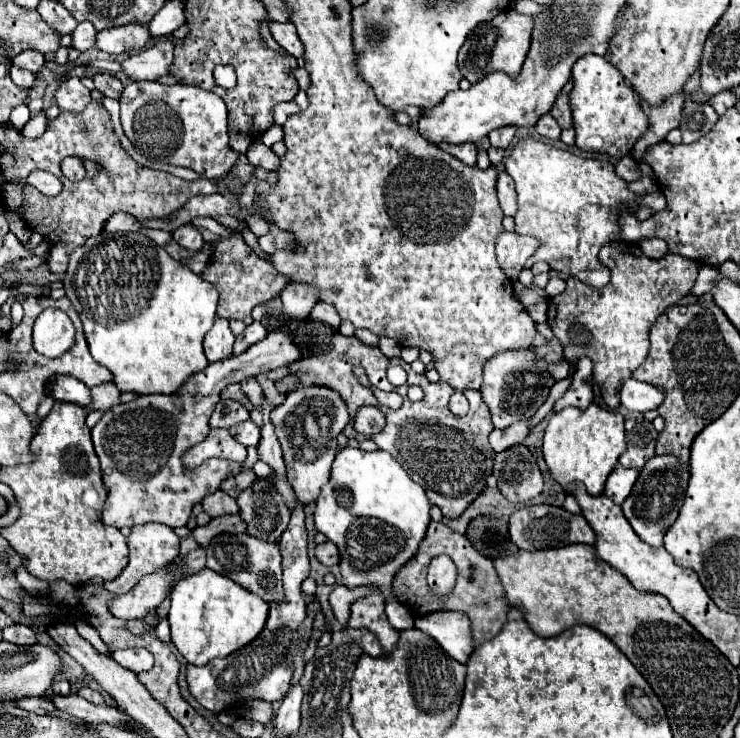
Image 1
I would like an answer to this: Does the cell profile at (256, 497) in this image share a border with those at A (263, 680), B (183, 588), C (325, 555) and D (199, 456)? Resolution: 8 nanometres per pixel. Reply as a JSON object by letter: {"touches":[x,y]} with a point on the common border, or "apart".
{"A":{"touches":[287,525]},"B":"apart","C":"apart","D":"apart"}

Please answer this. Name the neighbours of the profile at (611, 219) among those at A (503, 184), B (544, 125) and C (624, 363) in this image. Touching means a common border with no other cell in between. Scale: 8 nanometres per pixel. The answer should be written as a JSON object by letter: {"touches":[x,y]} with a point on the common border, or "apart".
{"A":{"touches":[514,188]},"B":{"touches":[544,139]},"C":{"touches":[602,264]}}

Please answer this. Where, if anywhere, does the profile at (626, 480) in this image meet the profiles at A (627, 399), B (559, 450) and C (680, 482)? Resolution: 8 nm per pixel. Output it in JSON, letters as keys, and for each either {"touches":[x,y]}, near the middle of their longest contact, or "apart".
{"A":"apart","B":{"touches":[607,479]},"C":{"touches":[632,487]}}

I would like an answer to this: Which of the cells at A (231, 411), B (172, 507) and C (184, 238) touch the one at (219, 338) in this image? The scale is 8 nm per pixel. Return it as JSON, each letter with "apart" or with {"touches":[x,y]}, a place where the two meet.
{"A":"apart","B":{"touches":[220,359]},"C":"apart"}

